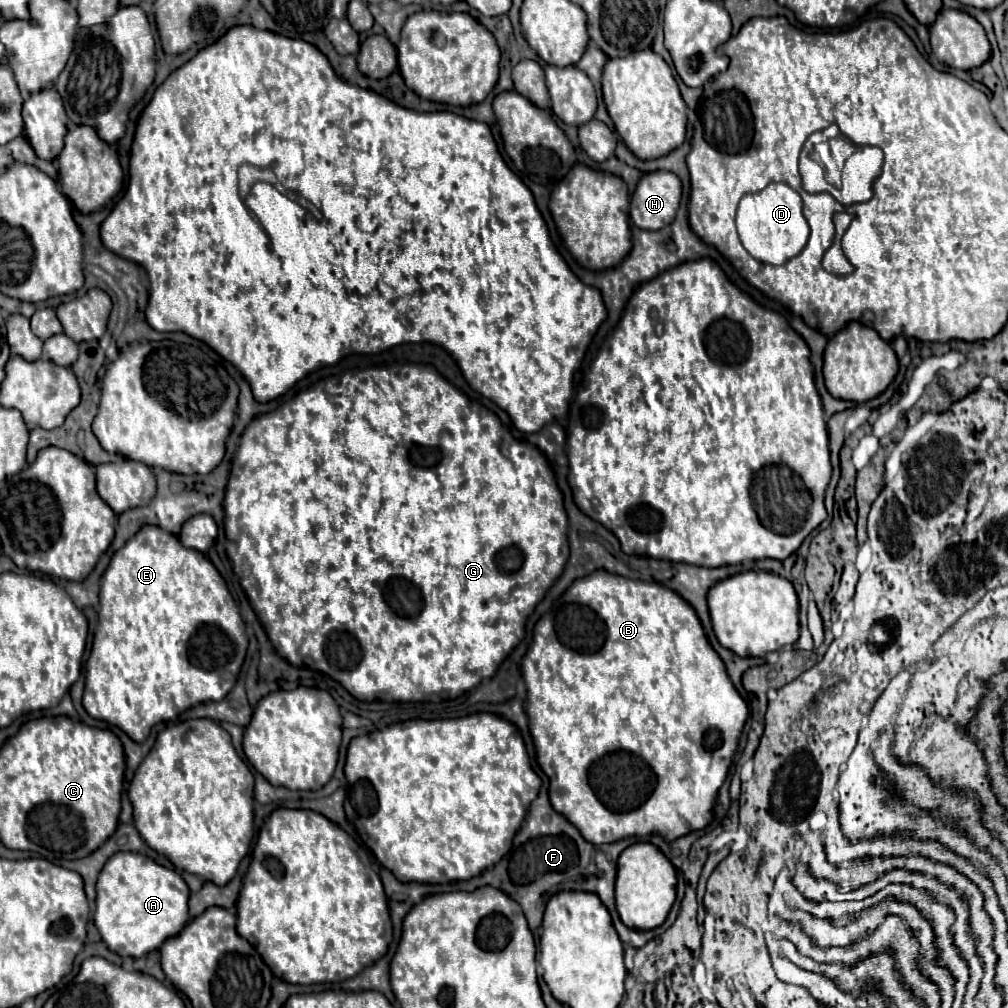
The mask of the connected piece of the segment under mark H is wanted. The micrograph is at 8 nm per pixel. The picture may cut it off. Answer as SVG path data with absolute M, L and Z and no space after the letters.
M647 173L631 197L631 221L639 229L663 229L673 223L681 201L681 181L675 173Z

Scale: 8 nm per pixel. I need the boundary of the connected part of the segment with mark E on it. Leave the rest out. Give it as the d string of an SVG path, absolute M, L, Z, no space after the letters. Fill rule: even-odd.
M145 525L121 547L99 591L99 625L85 667L85 711L125 731L135 743L143 743L151 727L175 719L179 713L207 701L221 701L233 689L247 651L245 623L215 565L195 549L185 549L179 539L159 527Z

